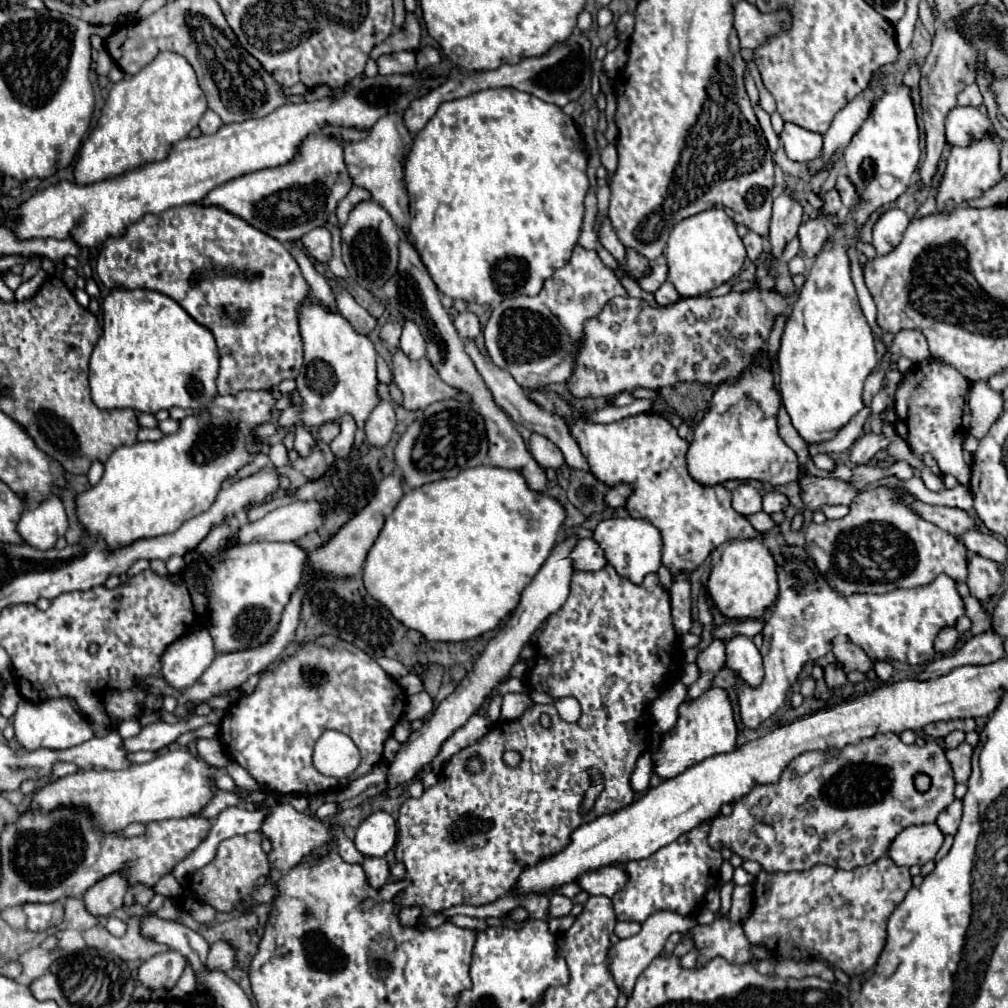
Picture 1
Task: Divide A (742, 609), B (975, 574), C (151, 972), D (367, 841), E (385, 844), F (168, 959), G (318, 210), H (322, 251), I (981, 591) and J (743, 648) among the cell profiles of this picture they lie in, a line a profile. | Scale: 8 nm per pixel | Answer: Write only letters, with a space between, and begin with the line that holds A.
A
B I
C F
D E
G
H
J

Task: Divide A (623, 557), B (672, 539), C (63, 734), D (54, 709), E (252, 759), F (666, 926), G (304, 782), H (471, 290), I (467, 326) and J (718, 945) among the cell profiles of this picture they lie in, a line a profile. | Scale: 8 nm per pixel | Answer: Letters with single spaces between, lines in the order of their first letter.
A
B
C D
E G
F
H
I
J

